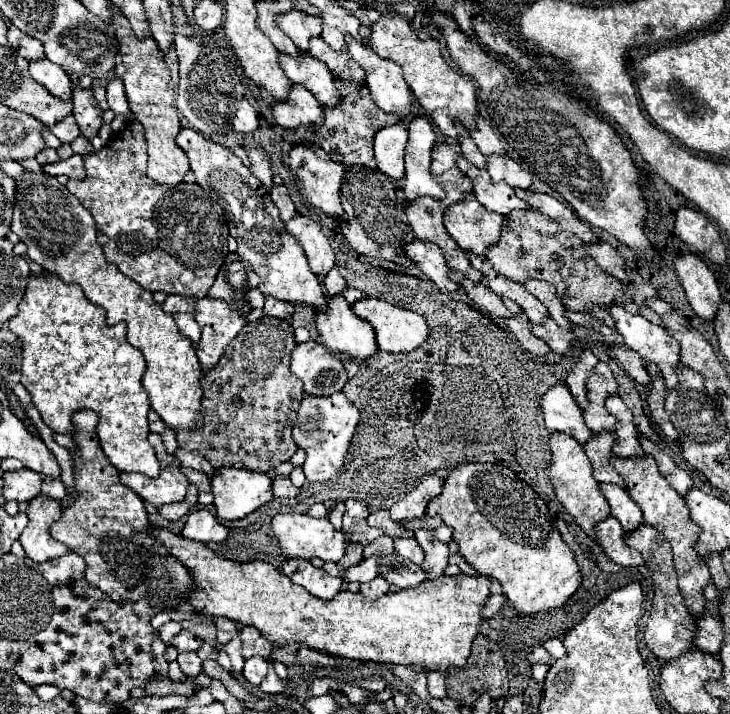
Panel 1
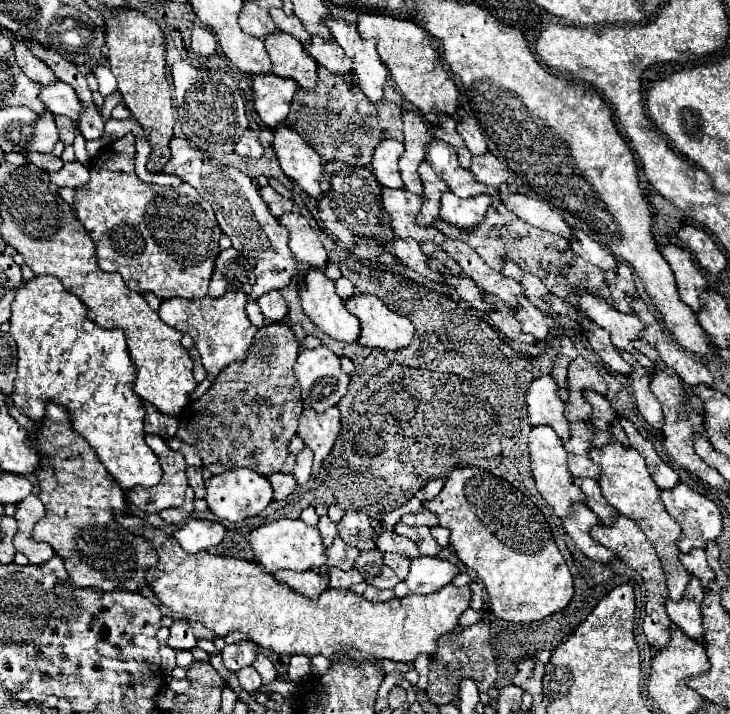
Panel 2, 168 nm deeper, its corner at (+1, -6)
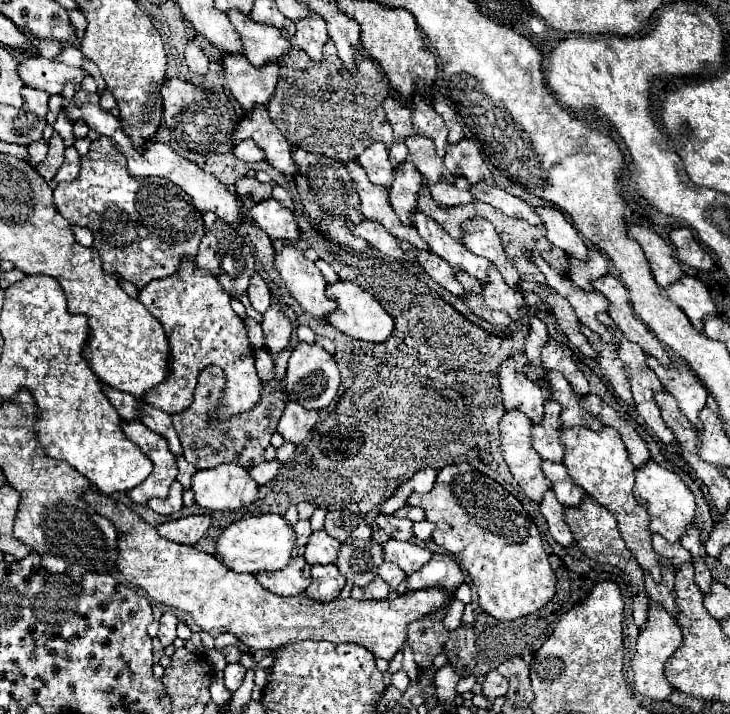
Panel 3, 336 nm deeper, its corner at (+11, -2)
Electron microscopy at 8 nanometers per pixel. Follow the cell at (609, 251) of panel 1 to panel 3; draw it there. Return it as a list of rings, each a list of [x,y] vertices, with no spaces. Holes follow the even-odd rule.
[[[538,206],[536,214],[542,218],[542,222],[546,226],[546,238],[554,246],[562,248],[568,256],[574,256],[580,260],[584,256],[588,256],[588,248],[586,248],[584,240],[578,236],[576,228],[566,220],[566,216],[560,210]]]

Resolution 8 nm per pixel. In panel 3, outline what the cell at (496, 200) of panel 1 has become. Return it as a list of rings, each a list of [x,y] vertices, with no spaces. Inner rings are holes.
[[[416,134],[416,136],[408,136],[404,142],[408,146],[408,160],[420,170],[420,174],[428,180],[428,184],[434,184],[440,178],[448,178],[448,180],[454,178],[444,168],[442,158],[436,156],[432,140]]]

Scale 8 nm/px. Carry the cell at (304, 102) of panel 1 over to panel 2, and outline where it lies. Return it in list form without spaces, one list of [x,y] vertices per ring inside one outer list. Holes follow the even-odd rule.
[[[274,74],[254,76],[254,108],[268,128],[276,128],[286,122],[296,90],[298,84],[290,78]]]

